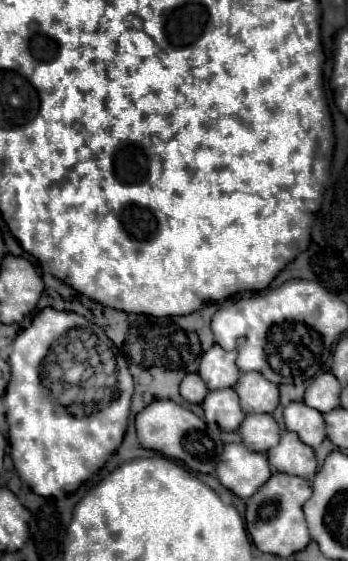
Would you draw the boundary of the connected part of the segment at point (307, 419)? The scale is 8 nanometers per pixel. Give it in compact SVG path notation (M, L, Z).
M288 403L284 409L284 423L288 431L294 431L300 441L314 449L326 439L322 413L316 413L316 409L304 403Z

